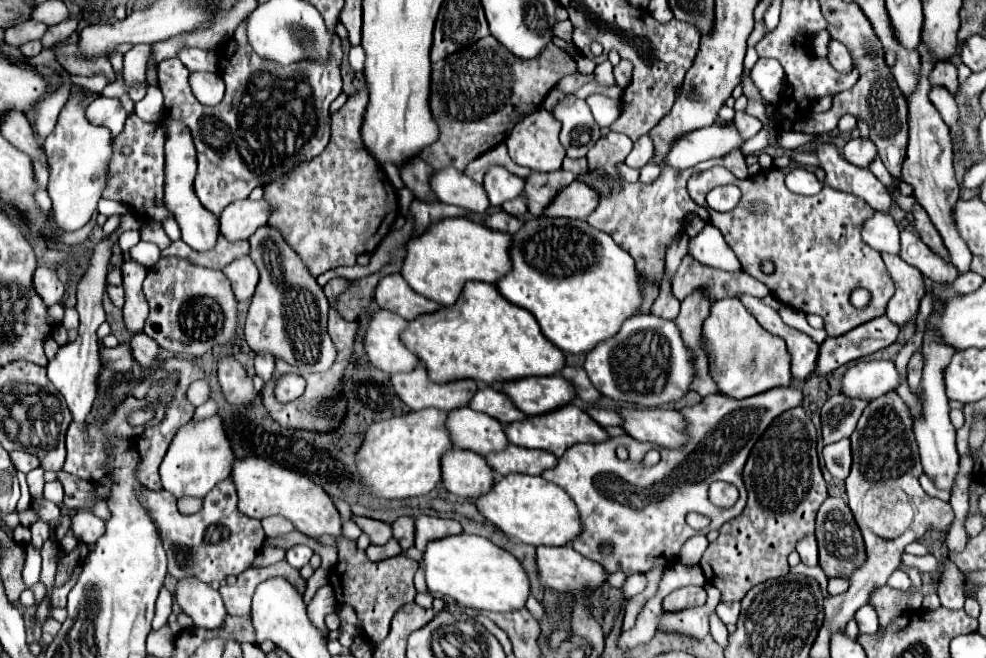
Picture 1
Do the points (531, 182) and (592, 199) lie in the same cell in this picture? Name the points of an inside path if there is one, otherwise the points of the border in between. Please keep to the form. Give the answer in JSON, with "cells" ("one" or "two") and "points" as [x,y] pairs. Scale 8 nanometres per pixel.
{"cells":"two","points":[[544,215],[545,210],[556,198],[556,195],[577,178]]}

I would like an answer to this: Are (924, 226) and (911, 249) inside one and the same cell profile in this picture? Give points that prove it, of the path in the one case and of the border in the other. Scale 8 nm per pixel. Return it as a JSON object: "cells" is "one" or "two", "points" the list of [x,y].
{"cells":"two","points":[[912,228],[934,253],[942,256],[944,261],[950,262]]}

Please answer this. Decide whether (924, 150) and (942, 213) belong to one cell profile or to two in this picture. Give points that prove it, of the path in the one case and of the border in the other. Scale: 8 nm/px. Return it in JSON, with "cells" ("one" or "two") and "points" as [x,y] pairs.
{"cells":"one","points":[[933,187],[944,212]]}

